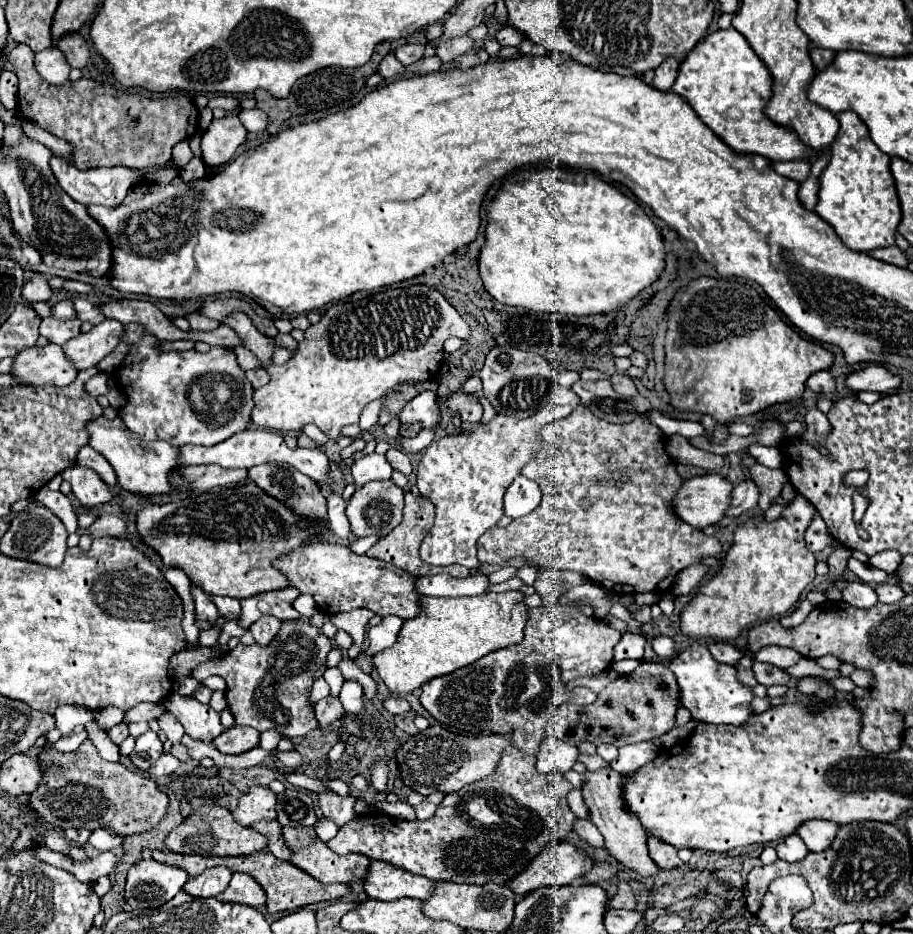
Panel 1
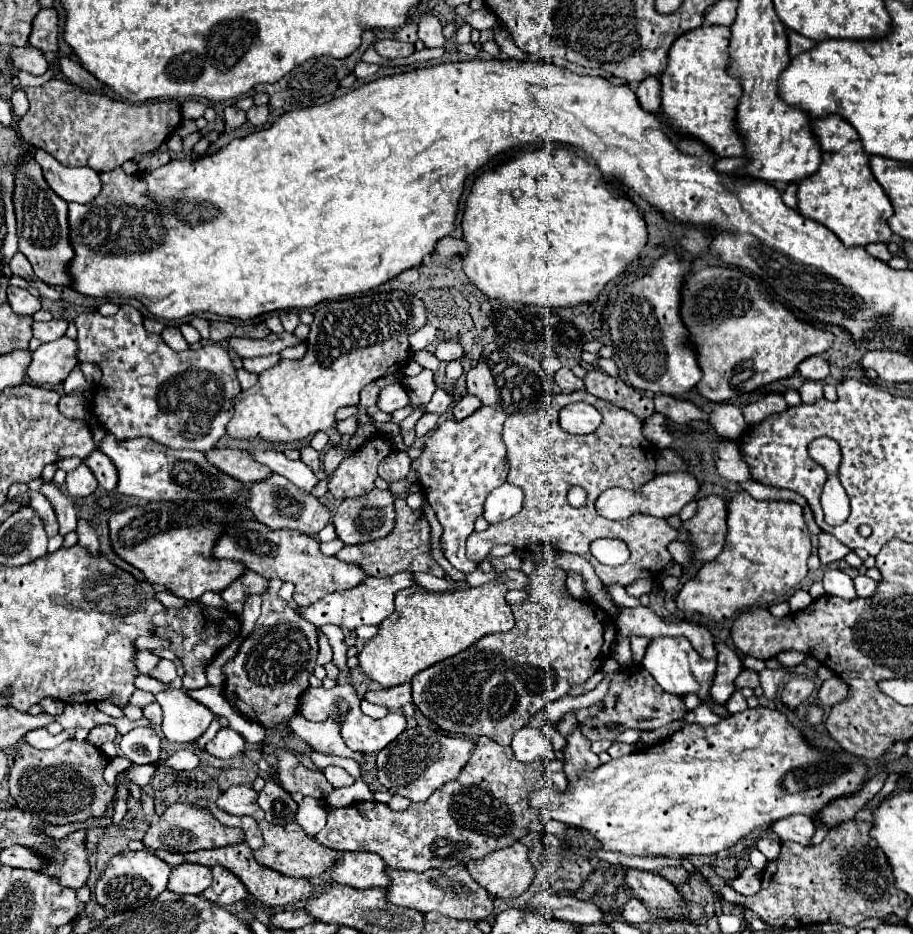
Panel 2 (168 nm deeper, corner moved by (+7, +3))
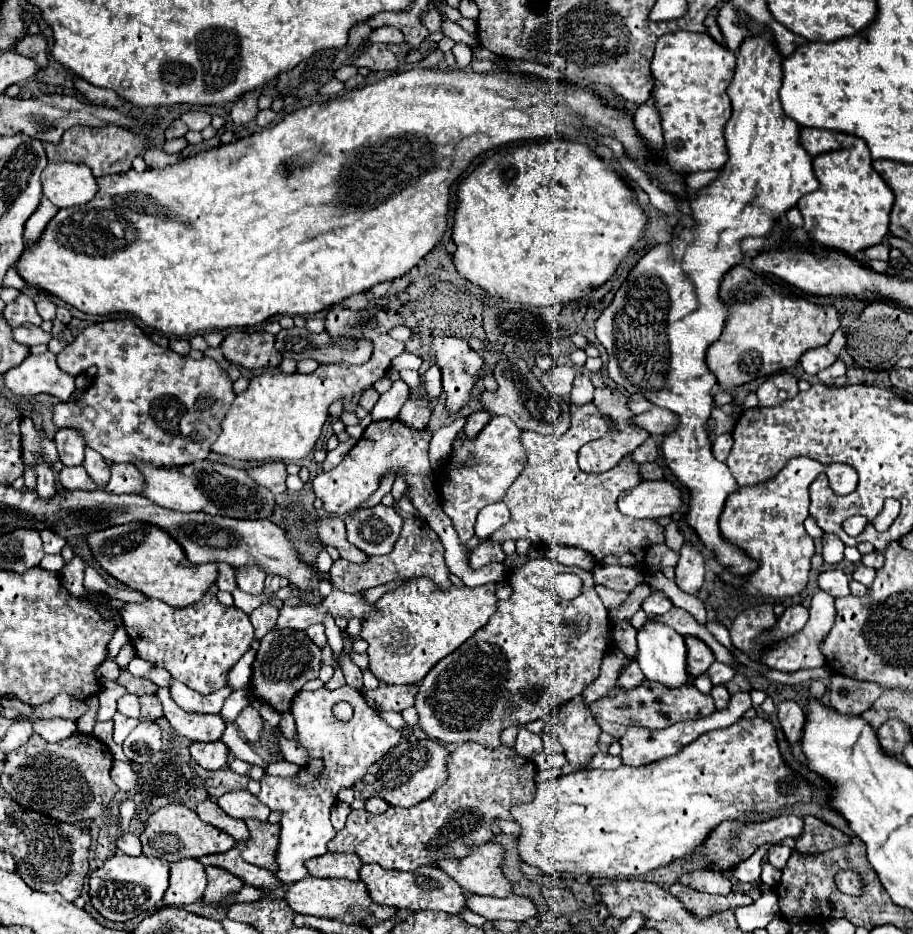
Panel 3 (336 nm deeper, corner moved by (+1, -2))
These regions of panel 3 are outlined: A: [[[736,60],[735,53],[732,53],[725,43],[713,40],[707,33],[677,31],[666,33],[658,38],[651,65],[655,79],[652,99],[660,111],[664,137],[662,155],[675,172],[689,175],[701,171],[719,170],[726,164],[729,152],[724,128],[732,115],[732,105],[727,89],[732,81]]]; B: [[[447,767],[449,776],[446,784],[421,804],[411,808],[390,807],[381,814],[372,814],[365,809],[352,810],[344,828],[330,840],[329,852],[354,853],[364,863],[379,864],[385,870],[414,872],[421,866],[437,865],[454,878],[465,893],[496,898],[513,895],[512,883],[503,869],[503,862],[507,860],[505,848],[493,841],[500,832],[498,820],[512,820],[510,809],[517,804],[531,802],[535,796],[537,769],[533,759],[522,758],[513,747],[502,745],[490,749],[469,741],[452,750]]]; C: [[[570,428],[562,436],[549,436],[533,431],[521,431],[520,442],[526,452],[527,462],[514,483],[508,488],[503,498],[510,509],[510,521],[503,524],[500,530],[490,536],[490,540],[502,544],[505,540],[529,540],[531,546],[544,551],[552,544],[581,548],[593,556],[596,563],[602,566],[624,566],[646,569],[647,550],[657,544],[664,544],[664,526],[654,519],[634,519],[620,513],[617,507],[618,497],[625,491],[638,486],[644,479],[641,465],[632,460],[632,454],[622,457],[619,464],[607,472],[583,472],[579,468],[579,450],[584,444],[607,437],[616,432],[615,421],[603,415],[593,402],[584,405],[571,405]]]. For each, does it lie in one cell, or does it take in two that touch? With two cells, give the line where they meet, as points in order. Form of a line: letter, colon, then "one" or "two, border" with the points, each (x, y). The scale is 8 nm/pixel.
A: one
B: two, border (492, 841), (478, 844), (467, 855), (459, 858), (446, 857), (437, 864)
C: one

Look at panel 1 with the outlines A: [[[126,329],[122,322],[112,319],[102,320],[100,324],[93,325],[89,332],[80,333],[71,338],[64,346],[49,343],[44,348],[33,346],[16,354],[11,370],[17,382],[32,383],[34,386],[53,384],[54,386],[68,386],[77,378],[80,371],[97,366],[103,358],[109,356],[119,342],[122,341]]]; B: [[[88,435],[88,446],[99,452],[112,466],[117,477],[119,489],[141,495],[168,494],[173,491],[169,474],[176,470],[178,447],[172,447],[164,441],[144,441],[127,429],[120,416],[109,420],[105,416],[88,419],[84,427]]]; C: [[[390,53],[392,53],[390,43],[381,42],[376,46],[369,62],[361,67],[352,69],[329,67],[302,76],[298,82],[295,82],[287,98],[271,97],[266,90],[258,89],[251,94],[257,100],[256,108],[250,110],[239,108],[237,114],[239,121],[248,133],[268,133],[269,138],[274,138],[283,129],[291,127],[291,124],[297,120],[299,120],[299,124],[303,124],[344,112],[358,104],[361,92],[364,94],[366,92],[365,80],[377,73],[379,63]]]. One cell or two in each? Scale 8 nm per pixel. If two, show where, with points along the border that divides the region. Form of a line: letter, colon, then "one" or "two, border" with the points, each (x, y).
A: two, border (62, 346), (68, 358), (79, 371)
B: one
C: two, border (256, 108), (258, 107), (266, 113), (266, 132)

